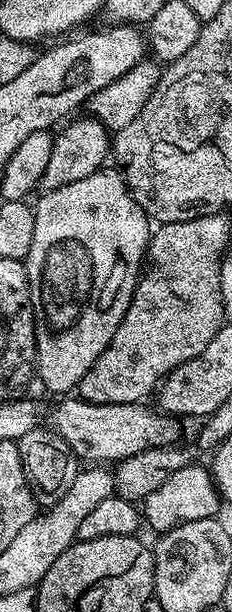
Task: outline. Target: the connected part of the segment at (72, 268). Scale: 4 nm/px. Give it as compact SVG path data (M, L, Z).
M104 168L93 172L93 176L85 176L85 180L73 180L73 184L65 184L65 188L43 192L38 195L39 202L34 203L35 223L33 224L33 248L29 248L29 256L25 260L27 275L29 276L29 288L31 289L31 303L35 309L35 370L37 378L43 381L47 390L52 390L58 396L67 396L78 387L79 381L93 368L97 356L105 352L109 340L113 340L113 332L121 324L125 312L131 303L131 297L135 294L135 285L141 277L141 267L145 262L145 255L153 233L152 223L133 200L129 188L123 183L123 175L115 168Z

